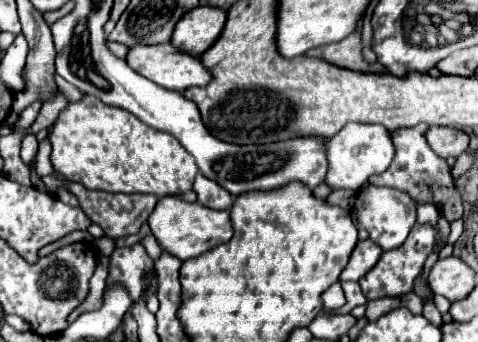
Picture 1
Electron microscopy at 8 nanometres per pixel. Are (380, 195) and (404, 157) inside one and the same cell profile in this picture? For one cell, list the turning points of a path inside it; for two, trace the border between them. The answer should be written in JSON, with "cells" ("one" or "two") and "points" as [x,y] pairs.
{"cells":"two","points":[[368,183],[404,190],[415,200],[416,205]]}

